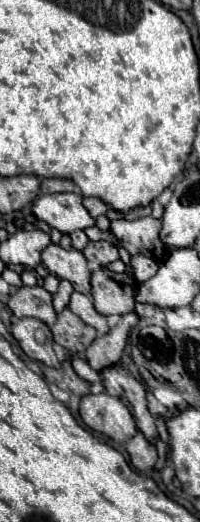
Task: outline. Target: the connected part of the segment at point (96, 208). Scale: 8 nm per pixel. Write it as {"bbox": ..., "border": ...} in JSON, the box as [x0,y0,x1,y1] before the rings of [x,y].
{"bbox":[83,196,109,216],"border":[[[91,196],[91,198],[85,198],[83,200],[83,204],[87,206],[87,210],[91,212],[91,216],[101,216],[101,214],[105,214],[107,210],[109,210],[109,206],[101,200],[101,198],[95,198],[95,196]]]}

